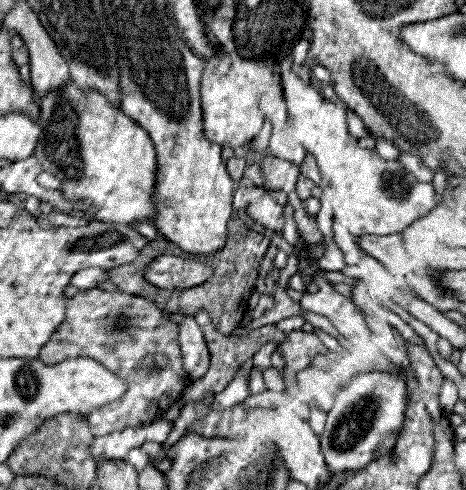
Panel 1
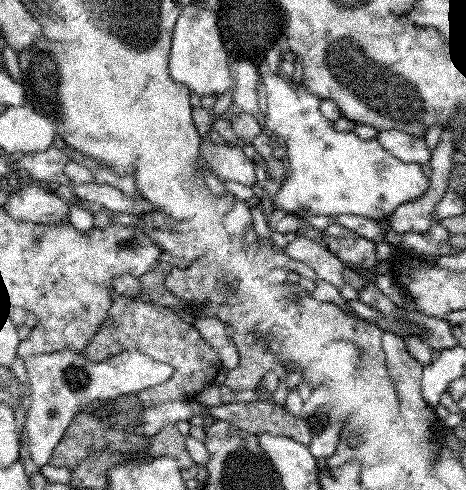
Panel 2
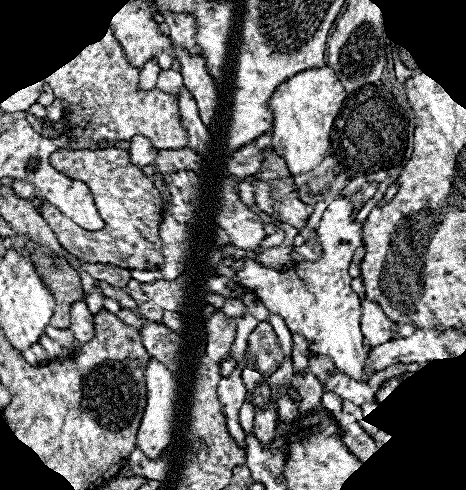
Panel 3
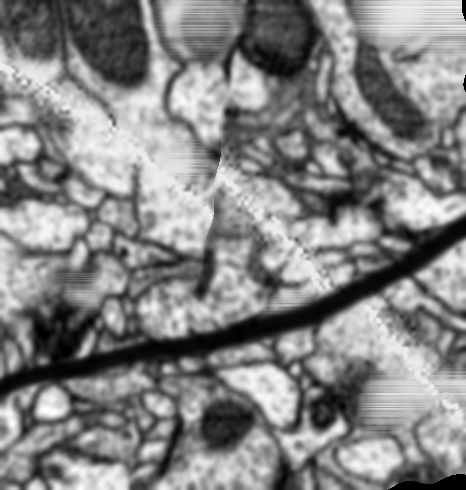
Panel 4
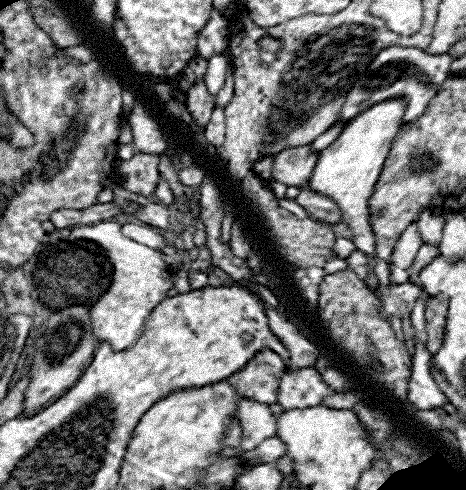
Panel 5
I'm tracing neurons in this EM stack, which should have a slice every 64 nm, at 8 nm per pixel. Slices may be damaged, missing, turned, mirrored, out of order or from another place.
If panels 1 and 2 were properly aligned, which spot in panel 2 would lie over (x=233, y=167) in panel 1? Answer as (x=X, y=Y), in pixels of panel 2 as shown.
(x=201, y=117)

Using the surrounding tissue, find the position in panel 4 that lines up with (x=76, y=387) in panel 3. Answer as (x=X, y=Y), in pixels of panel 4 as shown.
(x=201, y=448)

